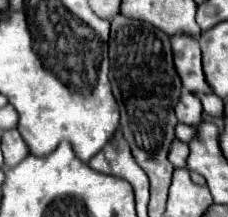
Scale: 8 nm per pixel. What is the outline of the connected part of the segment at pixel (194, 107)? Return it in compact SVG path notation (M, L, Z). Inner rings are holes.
M188 91L182 93L180 97L180 103L176 105L176 117L180 123L186 123L186 125L198 125L202 123L202 103L196 95L190 95Z

